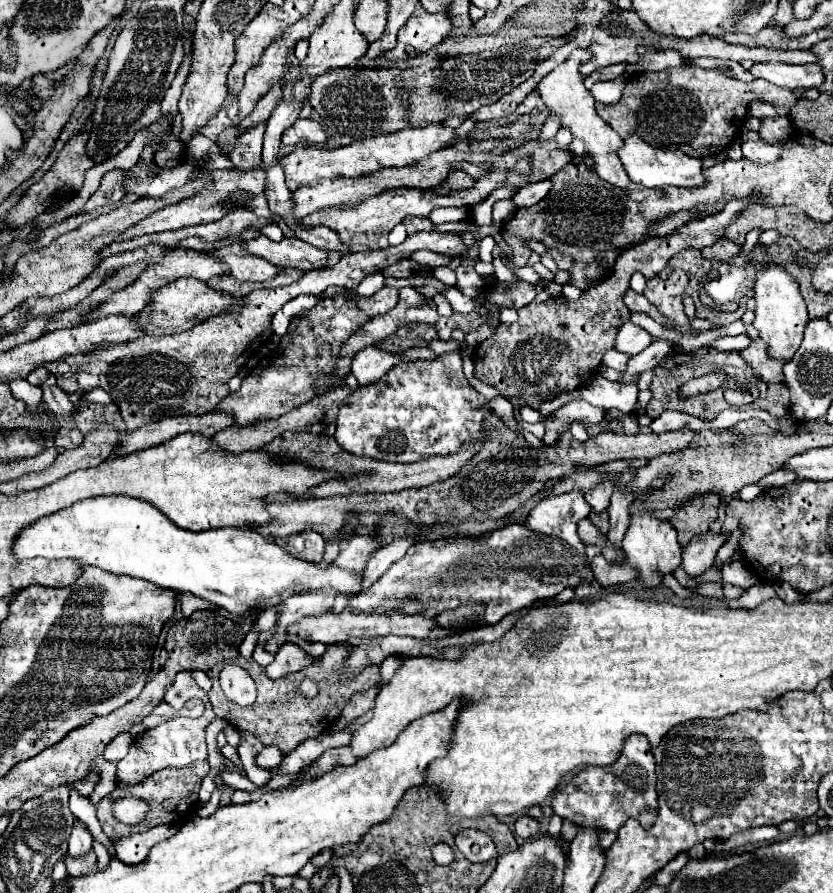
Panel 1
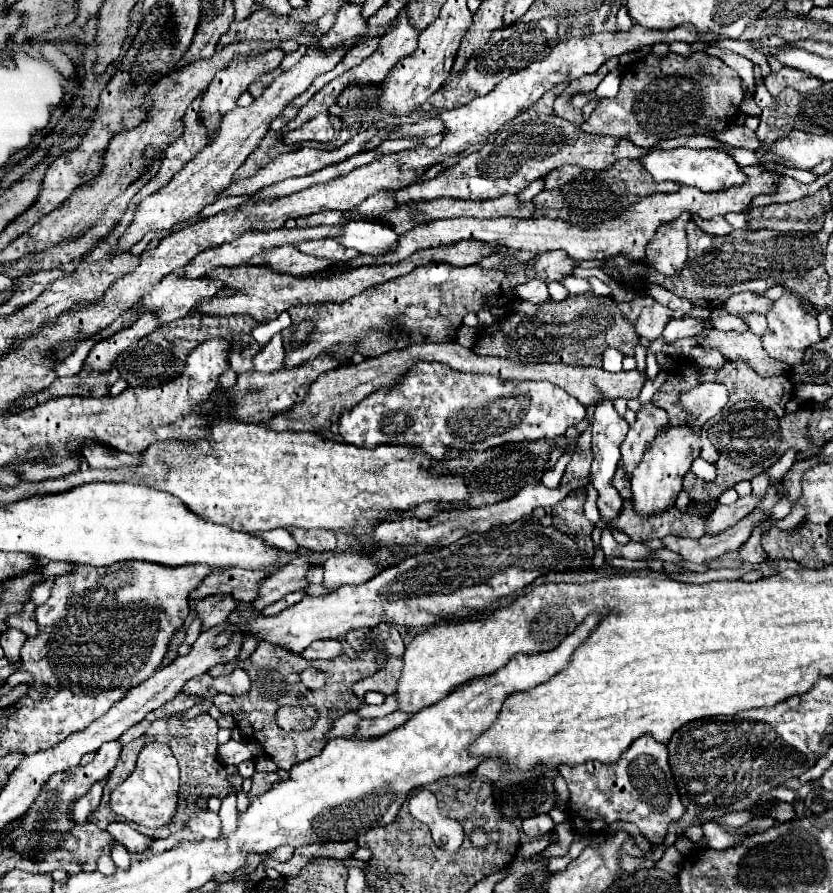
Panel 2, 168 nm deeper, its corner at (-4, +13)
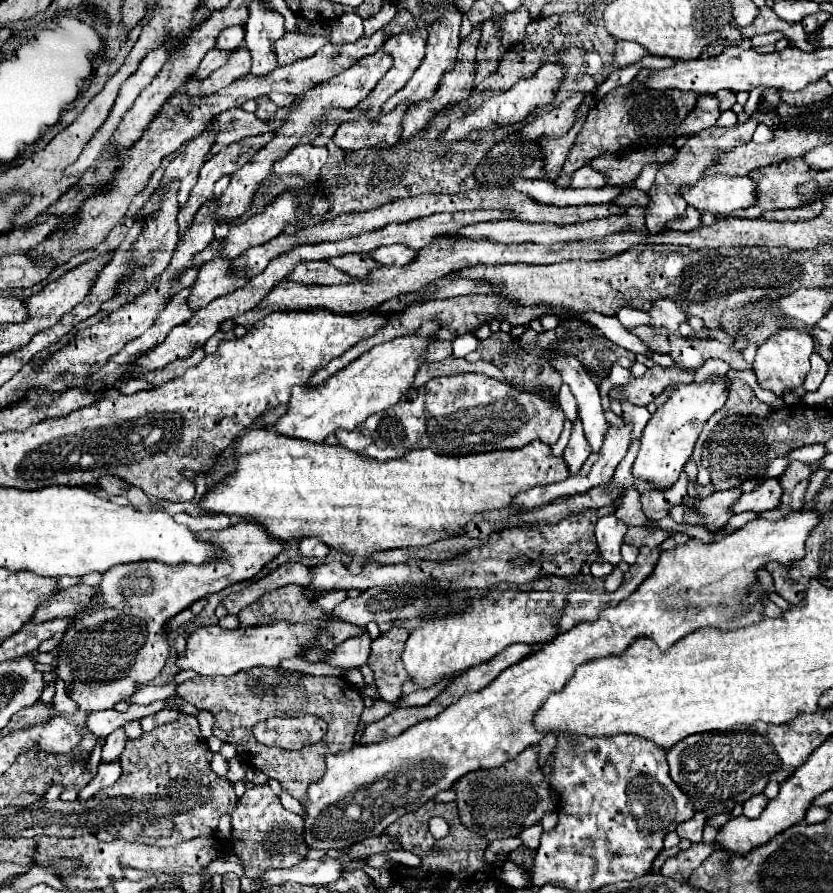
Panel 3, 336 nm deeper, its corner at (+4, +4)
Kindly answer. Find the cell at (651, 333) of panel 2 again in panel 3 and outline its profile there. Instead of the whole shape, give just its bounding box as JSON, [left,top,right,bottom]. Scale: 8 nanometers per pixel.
[649,299,687,333]

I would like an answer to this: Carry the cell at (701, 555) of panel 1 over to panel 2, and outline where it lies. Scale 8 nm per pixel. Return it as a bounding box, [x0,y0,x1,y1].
[707,492,763,534]

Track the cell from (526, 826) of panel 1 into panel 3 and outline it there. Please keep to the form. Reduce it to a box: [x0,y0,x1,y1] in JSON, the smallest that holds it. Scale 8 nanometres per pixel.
[519,825,543,851]

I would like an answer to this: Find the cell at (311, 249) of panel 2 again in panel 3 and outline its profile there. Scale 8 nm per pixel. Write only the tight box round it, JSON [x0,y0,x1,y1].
[327,253,379,277]

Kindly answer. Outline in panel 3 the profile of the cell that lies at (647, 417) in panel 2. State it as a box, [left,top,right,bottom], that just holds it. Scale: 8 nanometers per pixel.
[623,403,649,441]

